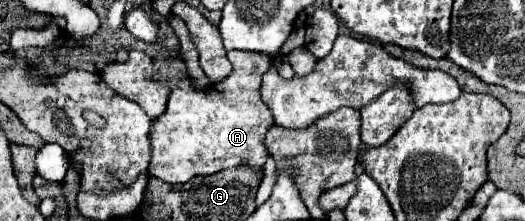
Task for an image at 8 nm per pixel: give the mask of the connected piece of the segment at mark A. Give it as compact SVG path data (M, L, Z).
M231 50L227 57L234 67L230 77L206 91L192 87L180 59L154 59L156 81L166 81L172 93L166 113L152 121L150 175L172 185L182 185L196 175L212 175L232 165L248 163L262 167L266 163L268 151L264 147L264 135L274 125L274 119L260 99L260 83L264 71L272 65L272 55Z

